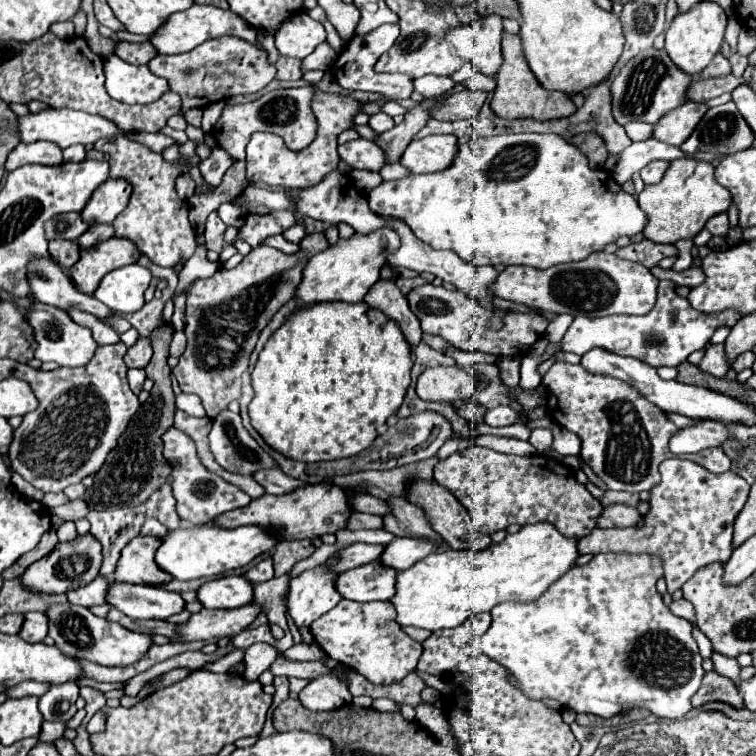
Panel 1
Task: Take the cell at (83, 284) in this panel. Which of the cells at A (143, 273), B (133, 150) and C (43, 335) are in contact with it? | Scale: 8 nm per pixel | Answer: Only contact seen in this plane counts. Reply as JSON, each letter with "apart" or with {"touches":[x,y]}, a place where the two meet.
{"A":{"touches":[109,272]},"B":{"touches":[129,241]},"C":"apart"}

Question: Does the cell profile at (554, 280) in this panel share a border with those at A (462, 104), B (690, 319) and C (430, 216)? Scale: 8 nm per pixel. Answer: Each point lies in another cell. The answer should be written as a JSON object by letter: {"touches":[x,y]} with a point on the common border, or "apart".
{"A":"apart","B":{"touches":[625,313]},"C":{"touches":[555,264]}}

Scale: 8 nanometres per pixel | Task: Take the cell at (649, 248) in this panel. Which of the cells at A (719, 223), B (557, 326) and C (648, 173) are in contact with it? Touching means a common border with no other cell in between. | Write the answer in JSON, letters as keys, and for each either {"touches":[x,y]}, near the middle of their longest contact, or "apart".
{"A":"apart","B":"apart","C":"apart"}

